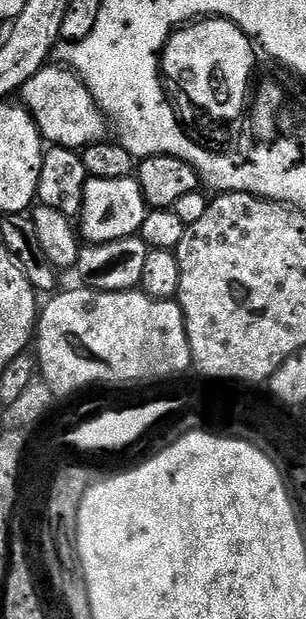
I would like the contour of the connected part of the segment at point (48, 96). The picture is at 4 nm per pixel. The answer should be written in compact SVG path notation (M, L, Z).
M67 66L42 67L18 91L18 100L34 118L41 137L57 148L83 150L90 144L101 143L109 135L110 125L94 102L80 77Z

